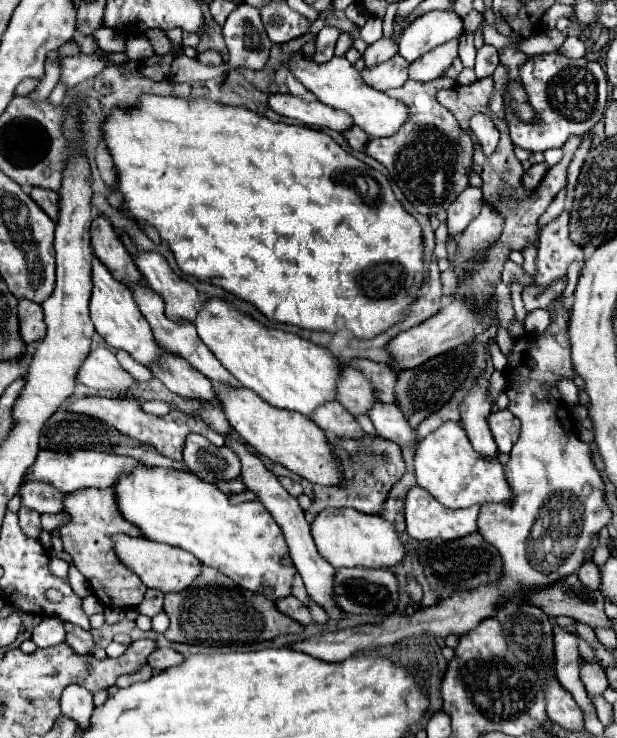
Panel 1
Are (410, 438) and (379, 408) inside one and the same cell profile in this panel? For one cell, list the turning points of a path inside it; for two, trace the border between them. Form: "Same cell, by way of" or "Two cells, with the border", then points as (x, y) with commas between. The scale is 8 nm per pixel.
Same cell, by way of (387, 424)

